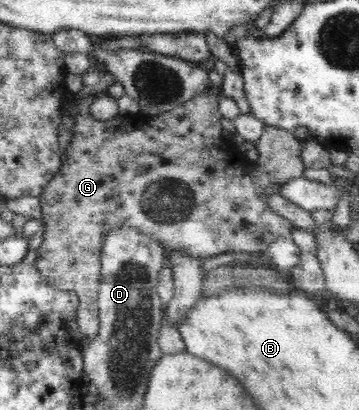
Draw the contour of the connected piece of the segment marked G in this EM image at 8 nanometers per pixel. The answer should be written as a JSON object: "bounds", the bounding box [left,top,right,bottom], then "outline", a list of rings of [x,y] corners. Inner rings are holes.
{"bounds":[35,86,303,345],"outline":[[[212,86],[172,111],[158,114],[141,111],[138,116],[116,114],[109,121],[92,118],[89,113],[88,108],[98,96],[90,95],[78,101],[73,135],[63,154],[62,165],[39,196],[44,227],[35,266],[58,290],[76,292],[79,297],[77,324],[86,345],[96,338],[100,328],[100,321],[96,319],[100,257],[106,249],[103,236],[114,227],[137,228],[162,243],[167,253],[180,250],[204,260],[224,252],[266,254],[277,238],[291,233],[293,223],[270,210],[266,196],[279,194],[283,184],[303,175],[300,140],[292,131],[267,128],[259,141],[261,157],[256,162],[248,160],[236,144],[222,136],[226,123],[218,106],[221,94],[222,88]]]}

